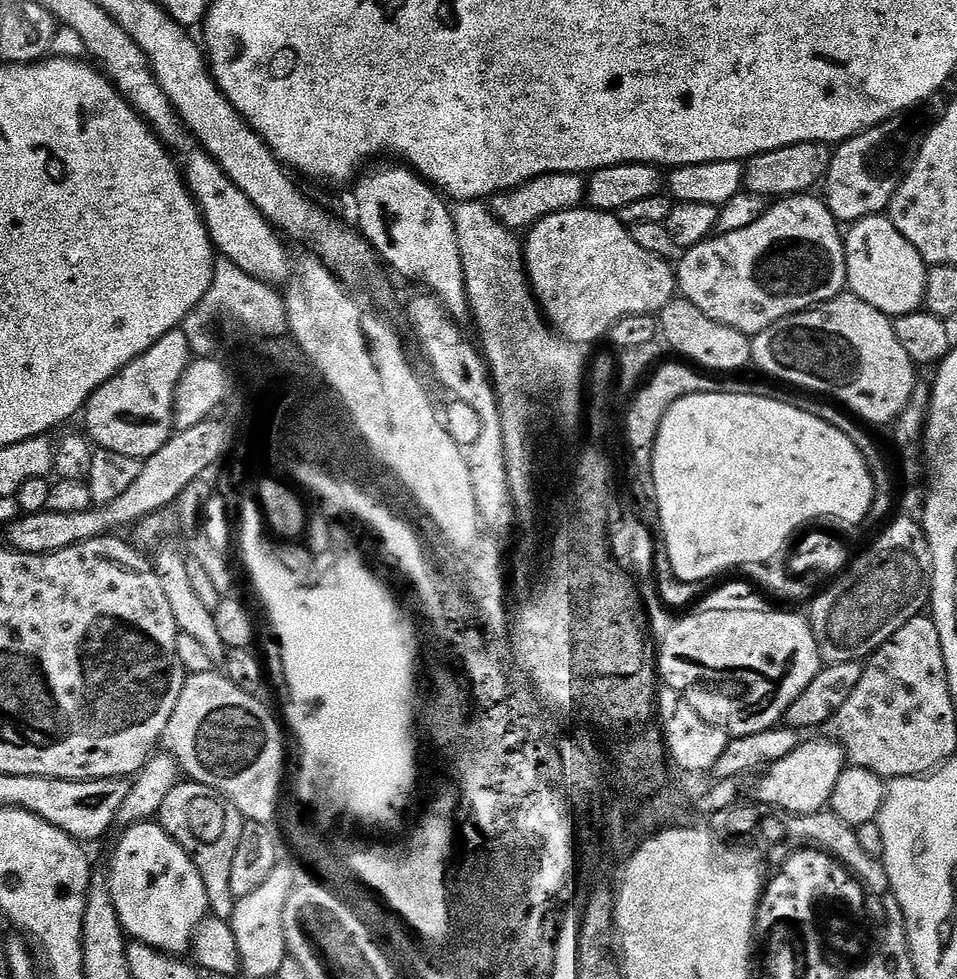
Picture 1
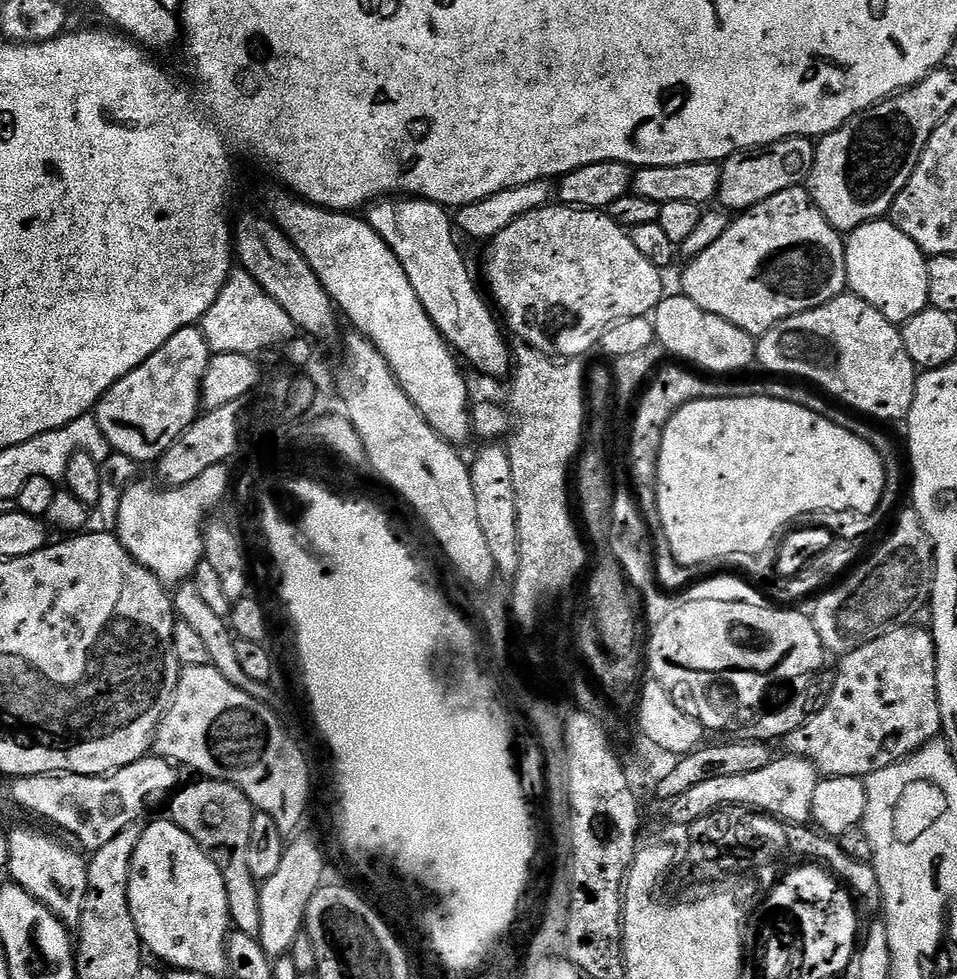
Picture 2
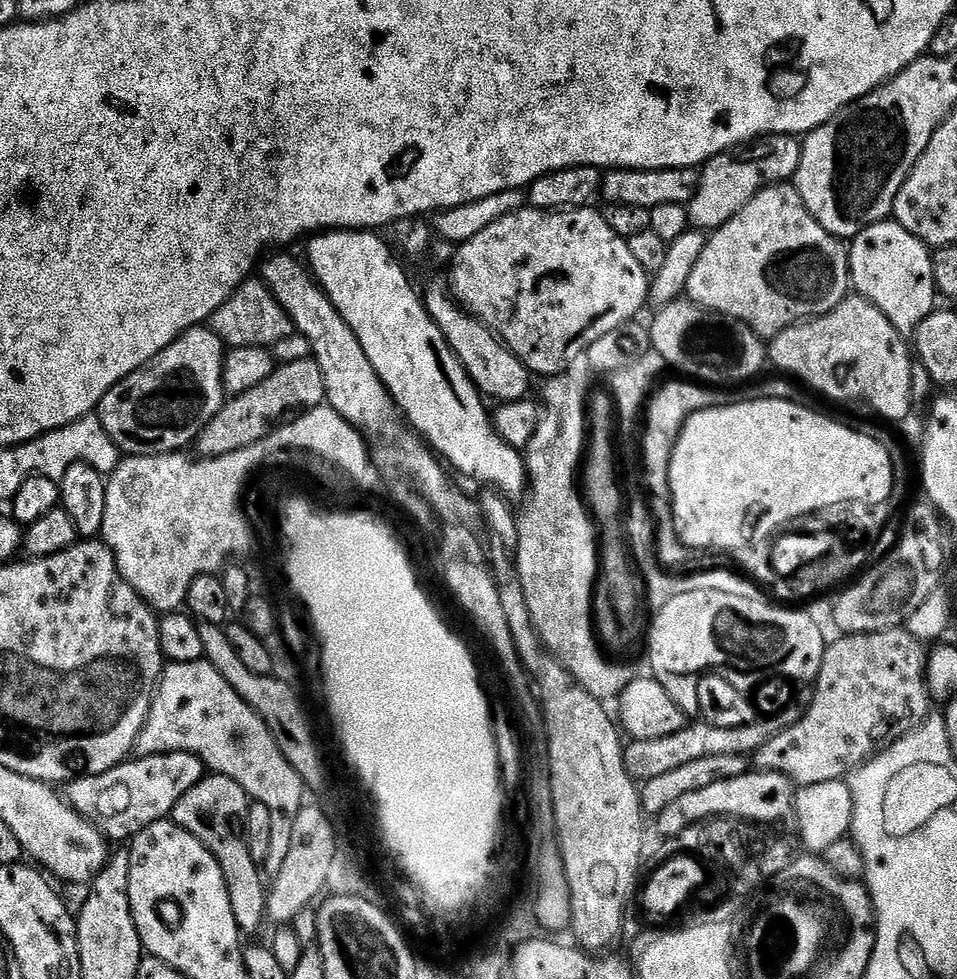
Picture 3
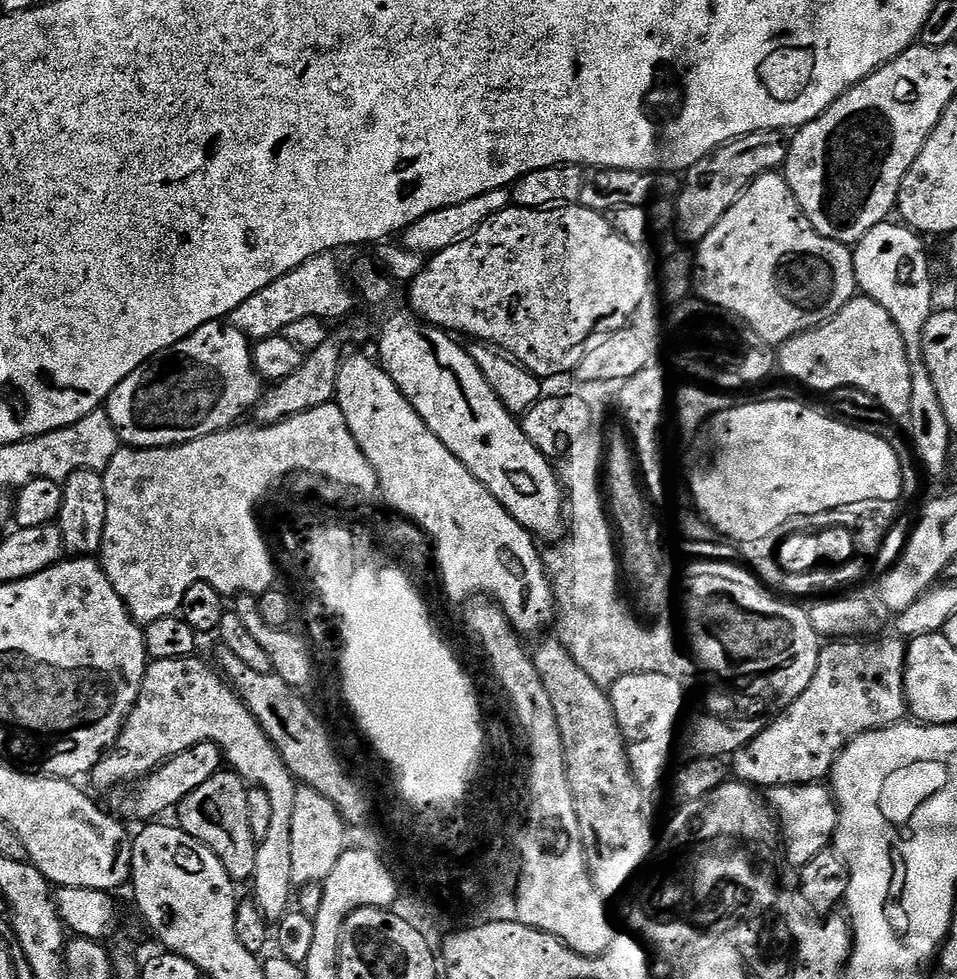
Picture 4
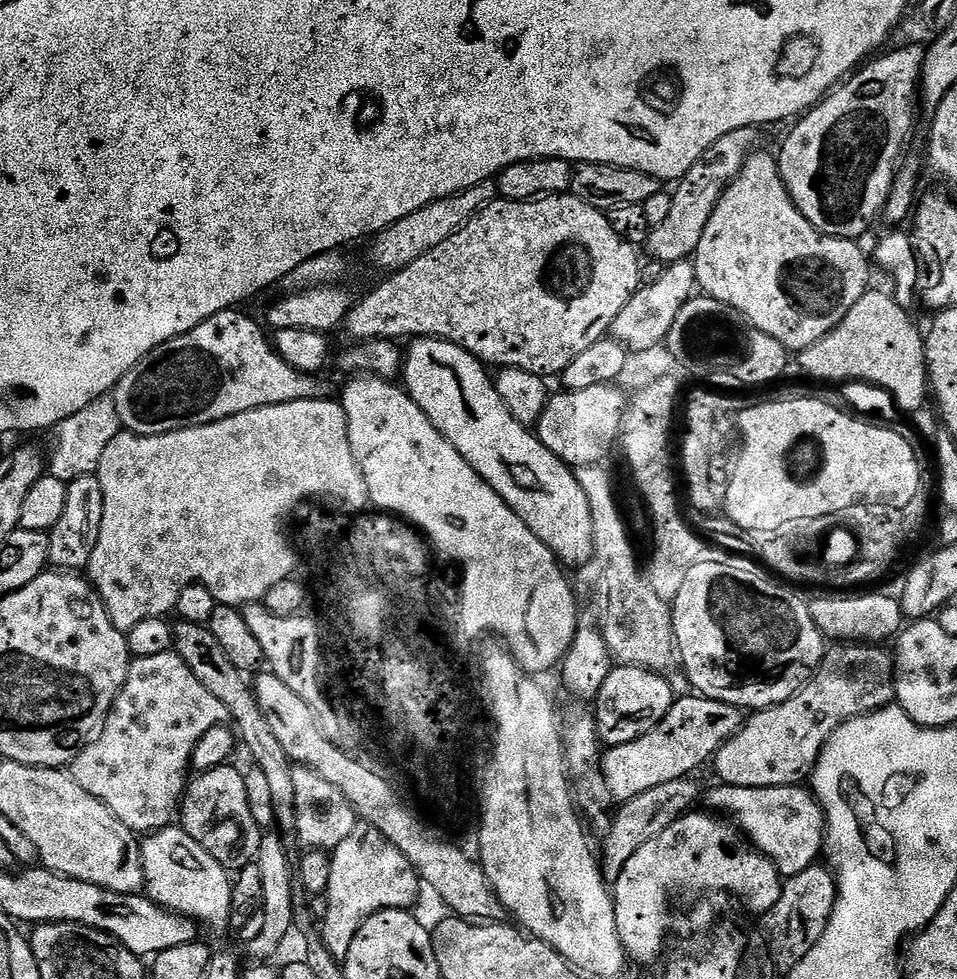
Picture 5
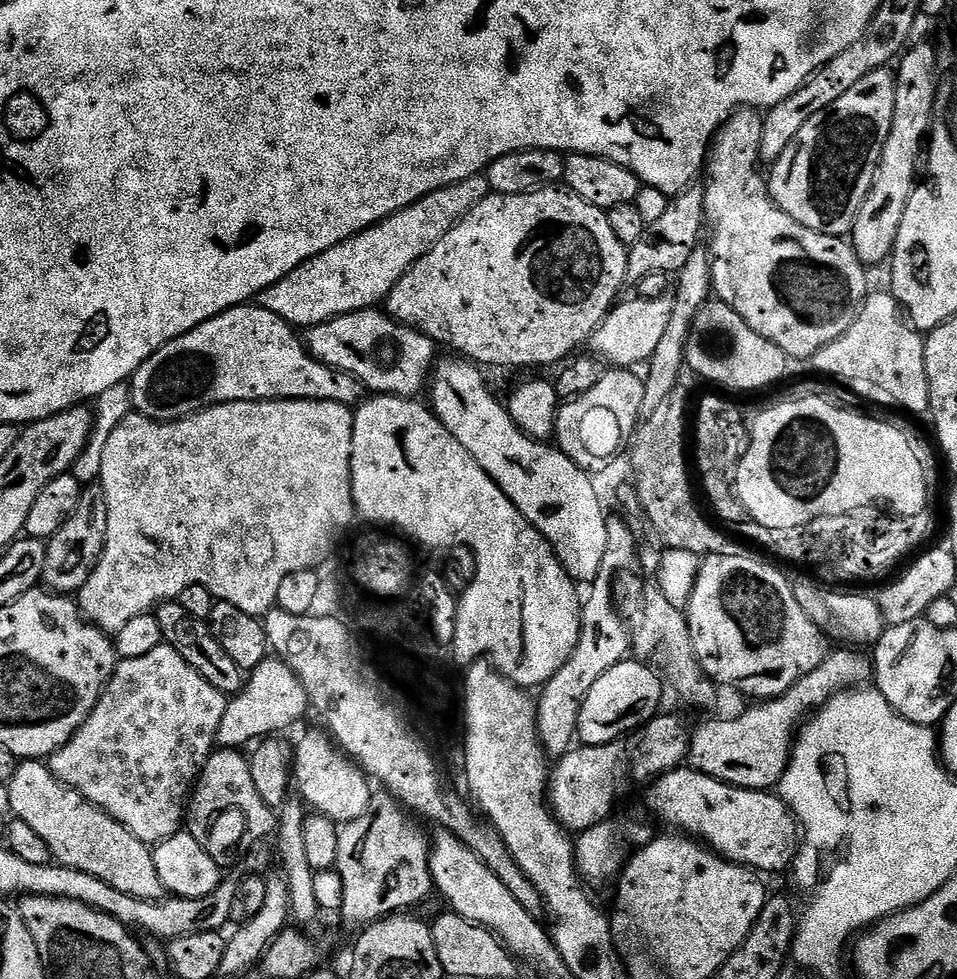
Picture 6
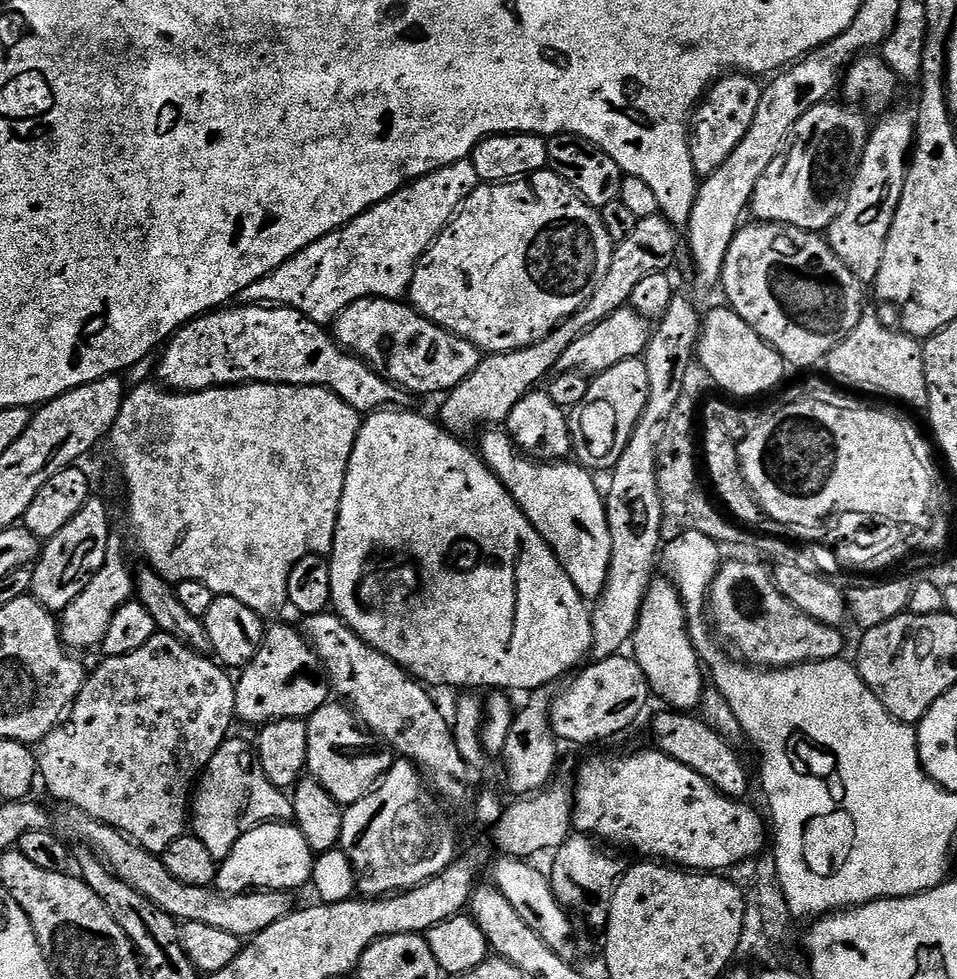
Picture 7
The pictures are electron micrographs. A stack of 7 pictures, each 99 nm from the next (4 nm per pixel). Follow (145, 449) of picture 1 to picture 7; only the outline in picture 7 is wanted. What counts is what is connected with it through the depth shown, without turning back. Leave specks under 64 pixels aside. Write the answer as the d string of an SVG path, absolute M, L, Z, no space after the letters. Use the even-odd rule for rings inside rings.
M236 307L197 316L172 337L160 360L159 383L165 389L205 392L208 388L231 388L240 384L289 384L295 388L328 388L338 394L346 406L361 414L403 405L400 403L406 399L404 389L397 388L370 365L344 351L325 325L315 324L293 308Z

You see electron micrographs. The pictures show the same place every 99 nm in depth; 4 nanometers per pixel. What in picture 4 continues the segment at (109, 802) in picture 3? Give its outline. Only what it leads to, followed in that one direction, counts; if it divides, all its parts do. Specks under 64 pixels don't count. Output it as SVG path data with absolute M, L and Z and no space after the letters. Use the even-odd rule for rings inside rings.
M217 744L190 746L179 752L174 758L170 758L165 764L160 765L159 768L154 769L149 776L144 777L135 786L129 787L132 789L128 793L124 793L124 790L113 793L111 811L125 821L155 821L157 818L163 817L160 816L163 812L168 812L171 808L173 811L186 797L194 794L194 790L198 790L198 786L202 786L202 782L210 782L210 778L214 778L214 774L221 771L224 763L224 754Z

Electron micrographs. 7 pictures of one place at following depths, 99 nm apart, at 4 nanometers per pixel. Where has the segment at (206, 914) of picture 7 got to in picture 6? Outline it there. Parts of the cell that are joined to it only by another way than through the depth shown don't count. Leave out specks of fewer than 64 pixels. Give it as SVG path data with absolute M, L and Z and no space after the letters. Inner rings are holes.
M26 760L17 763L16 773L8 779L6 785L8 791L8 804L12 807L12 816L18 820L24 820L26 826L32 827L38 838L50 846L50 854L57 864L64 864L74 870L82 870L86 874L94 874L94 878L102 878L114 890L122 890L122 894L130 894L139 900L163 900L166 893L162 882L158 878L158 872L154 870L154 858L152 848L144 844L126 826L122 826L114 818L110 818L100 808L95 808L90 801L82 798L78 790L66 786L52 773L47 763L39 760Z

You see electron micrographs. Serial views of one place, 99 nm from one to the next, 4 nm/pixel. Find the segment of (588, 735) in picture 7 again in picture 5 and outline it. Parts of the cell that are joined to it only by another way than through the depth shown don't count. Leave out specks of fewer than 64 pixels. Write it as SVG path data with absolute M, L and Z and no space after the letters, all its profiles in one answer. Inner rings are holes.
M635 666L613 667L612 673L606 678L606 682L602 682L600 695L594 701L596 728L600 731L601 745L615 746L626 742L634 742L634 738L642 738L650 730L654 730L654 726L658 722L662 722L662 718L666 718L666 714L672 708L673 699L672 687L656 672L650 672Z

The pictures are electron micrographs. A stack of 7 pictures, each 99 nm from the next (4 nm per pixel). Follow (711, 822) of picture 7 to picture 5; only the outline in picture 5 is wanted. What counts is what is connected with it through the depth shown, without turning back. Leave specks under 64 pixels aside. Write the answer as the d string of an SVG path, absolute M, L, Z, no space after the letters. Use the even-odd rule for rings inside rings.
M729 784L715 787L709 792L707 789L707 807L739 828L749 845L761 852L780 871L781 877L802 874L802 870L821 859L826 831L824 809L807 787L747 788Z

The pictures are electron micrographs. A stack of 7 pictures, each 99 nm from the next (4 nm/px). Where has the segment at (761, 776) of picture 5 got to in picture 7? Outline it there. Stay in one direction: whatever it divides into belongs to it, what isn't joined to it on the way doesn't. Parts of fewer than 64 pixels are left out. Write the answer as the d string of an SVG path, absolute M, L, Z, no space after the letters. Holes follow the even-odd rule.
M664 710L652 720L652 732L656 735L655 747L670 758L690 766L698 774L702 774L715 788L730 789L731 795L736 798L743 797L744 768L736 764L732 768L732 759L735 758L737 749L726 743L716 731L712 729L707 719L699 720L696 714L685 714L680 710Z

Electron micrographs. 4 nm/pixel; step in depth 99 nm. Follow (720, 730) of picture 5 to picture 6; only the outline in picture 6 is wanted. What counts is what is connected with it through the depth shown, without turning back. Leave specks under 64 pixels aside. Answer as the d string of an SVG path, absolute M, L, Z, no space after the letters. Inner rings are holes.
M657 714L644 727L609 744L593 748L573 747L572 751L555 761L546 799L552 815L565 830L572 834L590 830L590 826L613 815L612 807L616 804L616 791L619 788L628 788L631 784L647 785L655 781L657 776L665 776L687 761L690 728L678 717L664 715Z

